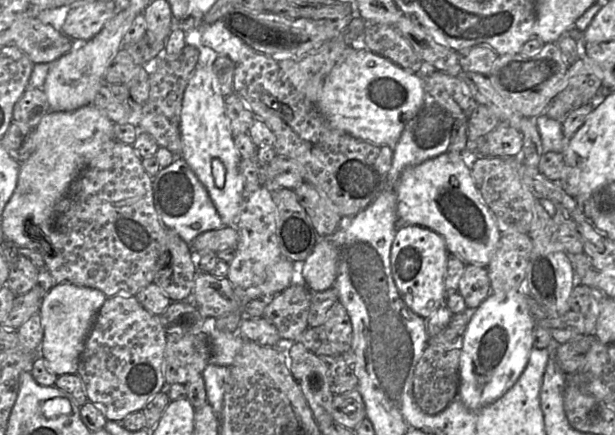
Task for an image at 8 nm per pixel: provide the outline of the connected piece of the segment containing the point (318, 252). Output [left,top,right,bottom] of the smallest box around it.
[294,238,339,291]

